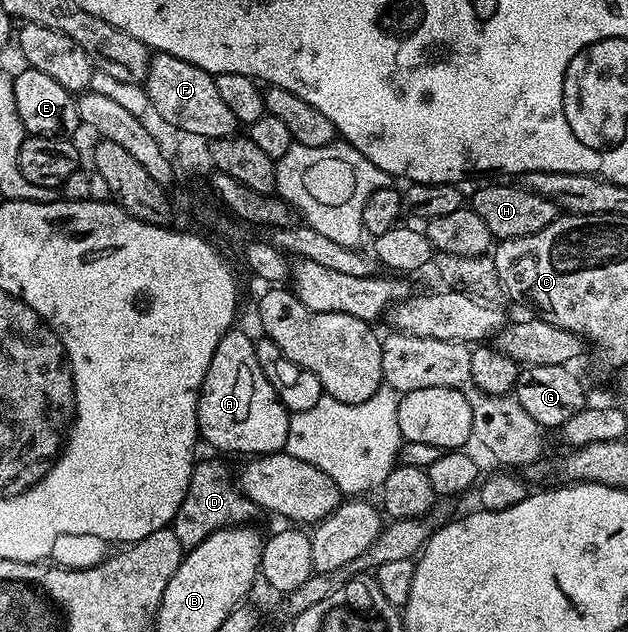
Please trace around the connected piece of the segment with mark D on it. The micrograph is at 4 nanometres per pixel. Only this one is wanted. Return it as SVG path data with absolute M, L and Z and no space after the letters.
M199 460L195 464L188 493L170 528L180 541L183 550L189 551L217 530L238 527L251 522L248 520L255 513L258 513L258 507L244 496L222 462Z

